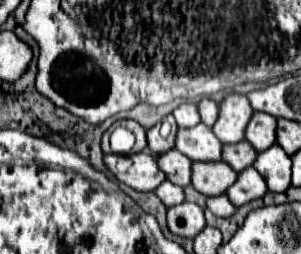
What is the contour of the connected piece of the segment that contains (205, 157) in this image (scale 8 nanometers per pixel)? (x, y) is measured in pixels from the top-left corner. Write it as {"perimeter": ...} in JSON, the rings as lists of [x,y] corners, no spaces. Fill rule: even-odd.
{"perimeter":[[[197,124],[193,128],[179,128],[175,148],[193,162],[219,162],[223,144],[211,128]]]}

